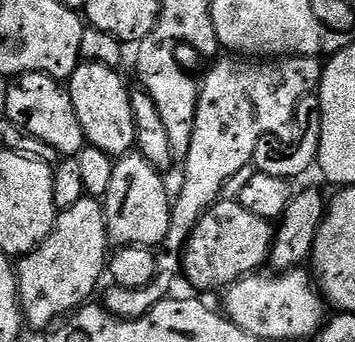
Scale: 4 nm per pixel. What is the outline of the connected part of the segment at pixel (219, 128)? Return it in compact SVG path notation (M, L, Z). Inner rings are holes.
M224 55L213 60L212 65L205 75L204 81L199 82L200 98L198 99L198 111L194 123L194 139L190 139L190 151L188 160L183 162L184 182L180 185L180 194L175 194L172 202L172 218L170 219L170 231L166 235L163 245L159 246L156 253L156 278L146 287L141 289L118 289L108 287L102 298L102 304L110 315L114 315L123 321L133 321L146 311L153 309L158 303L167 301L173 292L172 280L178 277L182 269L182 254L184 245L190 239L198 219L207 209L212 208L221 200L226 179L238 175L242 167L253 164L252 156L260 144L273 135L280 135L284 128L290 126L296 120L296 108L302 103L302 99L313 96L319 90L320 77L324 73L324 65L318 57L281 57L279 59L237 59L232 55Z

